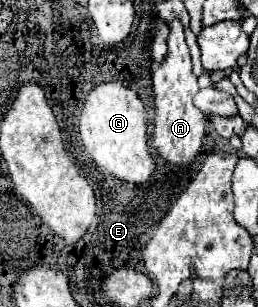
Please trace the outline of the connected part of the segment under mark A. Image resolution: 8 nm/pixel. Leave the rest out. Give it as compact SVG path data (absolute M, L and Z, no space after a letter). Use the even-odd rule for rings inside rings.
M172 19L168 23L168 53L162 63L158 63L156 69L152 69L152 89L154 89L154 129L152 129L152 147L172 165L186 167L190 165L202 145L204 137L204 125L206 125L206 115L196 109L194 105L194 95L198 93L198 83L196 75L192 73L192 61L190 61L190 51L184 41L184 27L178 19Z

